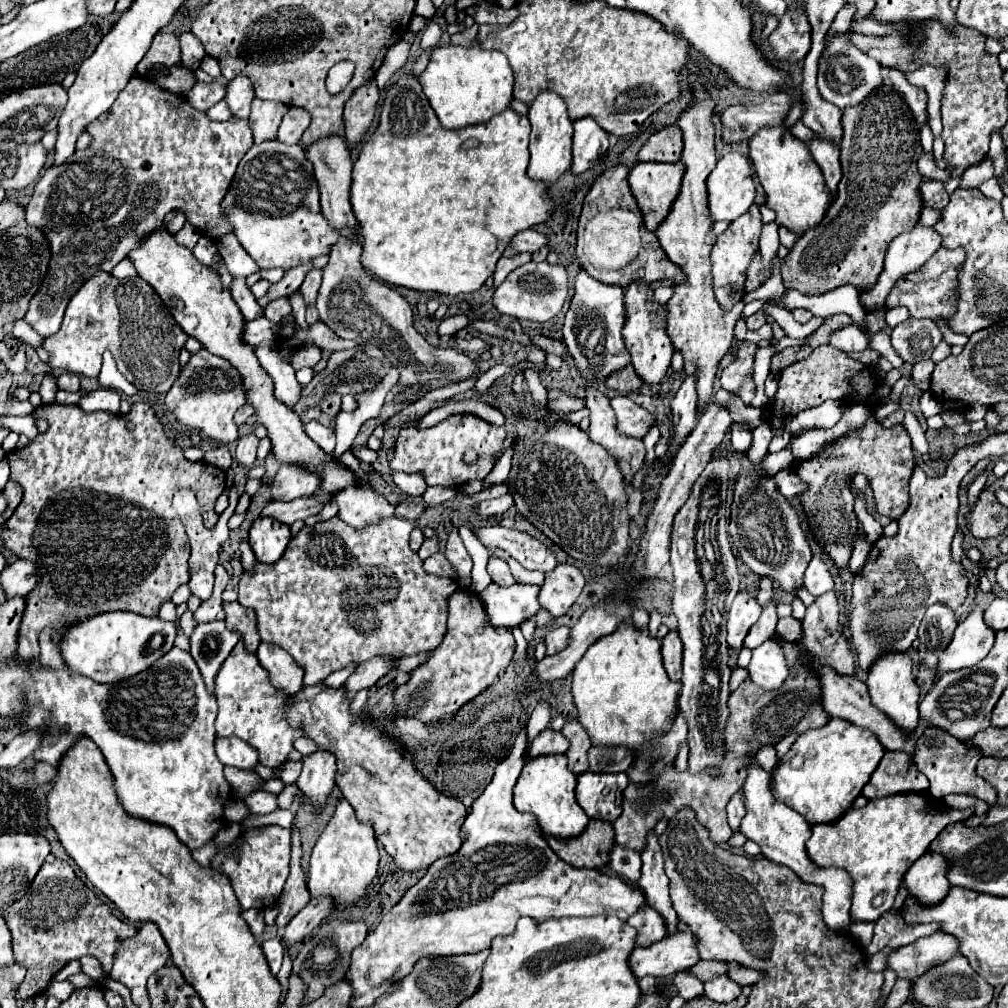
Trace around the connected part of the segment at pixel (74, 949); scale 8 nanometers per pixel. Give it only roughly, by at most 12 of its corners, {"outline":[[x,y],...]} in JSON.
{"outline":[[62,859],[44,863],[2,915],[28,969],[16,999],[42,995],[92,955],[104,983],[138,931]]}

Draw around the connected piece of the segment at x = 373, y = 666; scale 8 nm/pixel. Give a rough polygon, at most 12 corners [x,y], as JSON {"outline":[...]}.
{"outline":[[368,659],[344,683],[348,693],[374,687],[394,659]]}

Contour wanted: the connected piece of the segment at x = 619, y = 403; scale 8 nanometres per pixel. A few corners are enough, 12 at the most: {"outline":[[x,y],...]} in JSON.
{"outline":[[614,397],[618,431],[644,439],[656,415],[630,397]]}

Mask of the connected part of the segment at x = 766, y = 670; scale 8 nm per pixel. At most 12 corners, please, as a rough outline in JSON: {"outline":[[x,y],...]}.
{"outline":[[776,639],[752,651],[750,679],[778,689],[788,677],[786,657]]}

